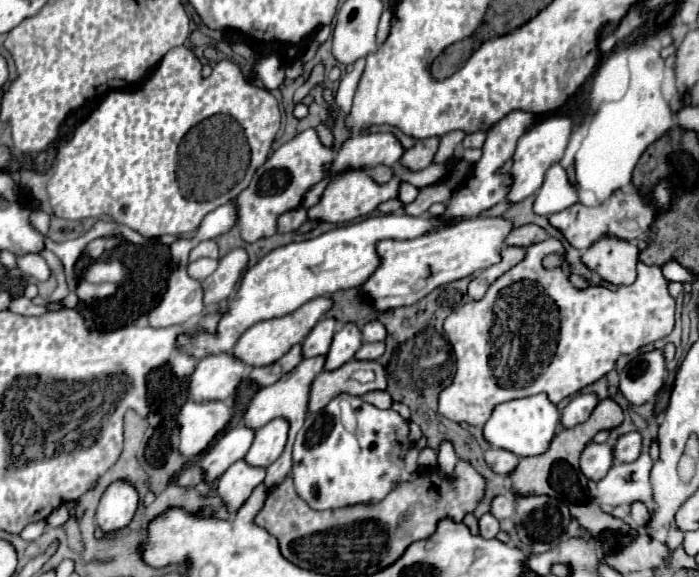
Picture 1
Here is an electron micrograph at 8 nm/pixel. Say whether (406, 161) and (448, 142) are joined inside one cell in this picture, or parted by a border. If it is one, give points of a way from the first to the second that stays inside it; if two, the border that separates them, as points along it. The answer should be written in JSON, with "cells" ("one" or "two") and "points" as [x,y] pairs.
{"cells":"two","points":[[433,162],[435,153],[437,152],[439,146],[440,138]]}

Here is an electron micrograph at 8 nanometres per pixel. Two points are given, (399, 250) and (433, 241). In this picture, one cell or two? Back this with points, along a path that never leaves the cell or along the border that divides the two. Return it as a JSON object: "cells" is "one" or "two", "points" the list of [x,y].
{"cells":"one","points":[[419,243]]}

